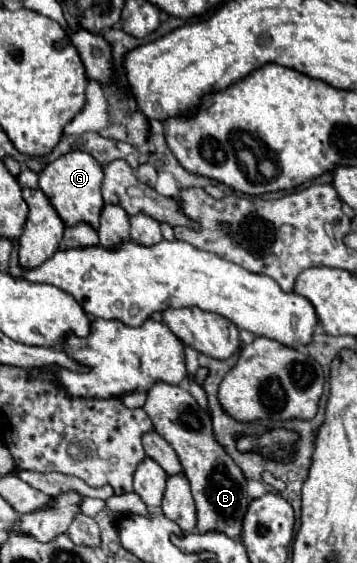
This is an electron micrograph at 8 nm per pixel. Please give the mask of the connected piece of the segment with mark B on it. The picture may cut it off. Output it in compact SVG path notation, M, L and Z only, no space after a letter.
M156 383L148 391L148 399L142 407L150 417L154 429L166 439L166 443L176 451L184 475L190 481L190 489L196 501L198 513L198 531L222 531L228 537L240 537L242 517L250 503L250 495L246 493L246 477L234 459L224 451L224 447L216 441L212 429L212 417L200 409L196 399L178 385Z

